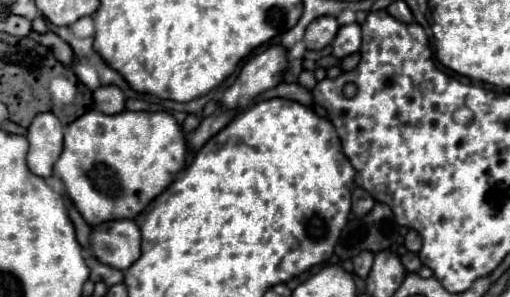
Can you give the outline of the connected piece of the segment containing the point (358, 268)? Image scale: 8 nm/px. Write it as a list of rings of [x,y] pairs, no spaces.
[[[362,251],[362,253],[358,253],[358,255],[354,257],[354,273],[364,279],[364,277],[368,275],[368,271],[372,269],[372,263],[374,263],[372,251]]]

